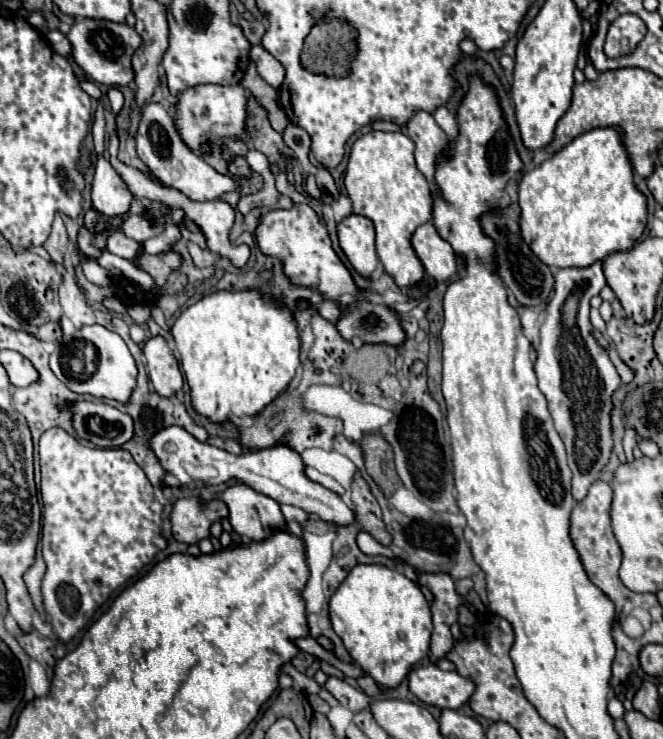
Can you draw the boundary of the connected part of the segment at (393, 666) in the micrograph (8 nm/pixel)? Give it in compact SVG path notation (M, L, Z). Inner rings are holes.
M357 565L333 593L329 615L335 633L343 639L353 661L381 687L395 689L429 651L433 631L429 603L419 587L399 569Z

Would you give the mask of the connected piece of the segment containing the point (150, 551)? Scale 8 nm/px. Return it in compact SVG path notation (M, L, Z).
M53 427L47 429L41 435L39 441L39 455L41 455L41 499L43 499L43 529L41 529L41 545L43 545L43 559L47 563L47 571L41 583L41 593L43 593L43 605L47 611L49 621L53 623L53 629L59 637L59 641L69 643L93 617L95 609L99 605L103 605L111 593L121 587L125 581L129 581L131 577L135 577L147 563L153 561L153 557L157 555L157 551L165 549L165 539L161 537L161 513L163 513L163 505L155 499L153 495L153 485L149 483L149 479L145 477L143 469L133 461L131 453L125 449L103 449L103 447L89 447L83 445L79 439L75 439L73 435L69 435L67 431L63 431L61 427Z

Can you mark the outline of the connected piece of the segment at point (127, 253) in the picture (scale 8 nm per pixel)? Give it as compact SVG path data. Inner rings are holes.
M117 229L117 233L109 233L109 241L105 241L105 249L103 251L109 251L113 255L119 255L123 259L133 259L137 255L137 241L129 239L125 233L121 233Z

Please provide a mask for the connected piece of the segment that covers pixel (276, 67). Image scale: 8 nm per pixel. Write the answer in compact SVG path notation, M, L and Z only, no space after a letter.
M255 45L255 47L251 47L251 59L255 61L259 75L261 75L269 85L279 87L279 85L283 83L283 79L285 79L285 67L283 67L269 51L265 51L263 47Z

